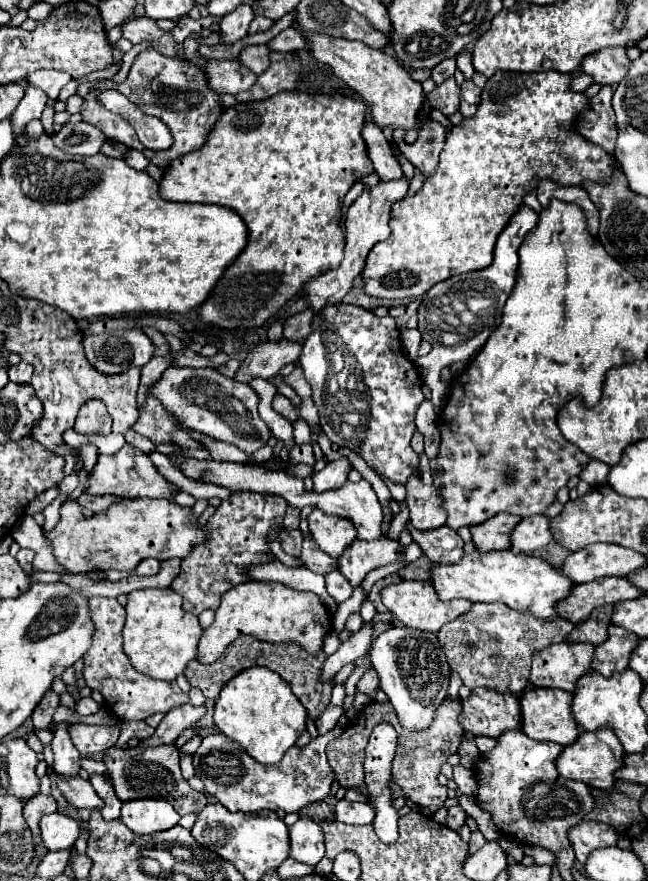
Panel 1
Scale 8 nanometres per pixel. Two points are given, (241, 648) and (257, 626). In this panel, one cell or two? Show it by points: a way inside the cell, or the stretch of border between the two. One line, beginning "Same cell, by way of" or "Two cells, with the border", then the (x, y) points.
Two cells, with the border (195, 658), (202, 665), (211, 665), (222, 657), (230, 643), (233, 643), (242, 635), (249, 635), (268, 643), (296, 644), (306, 651)

